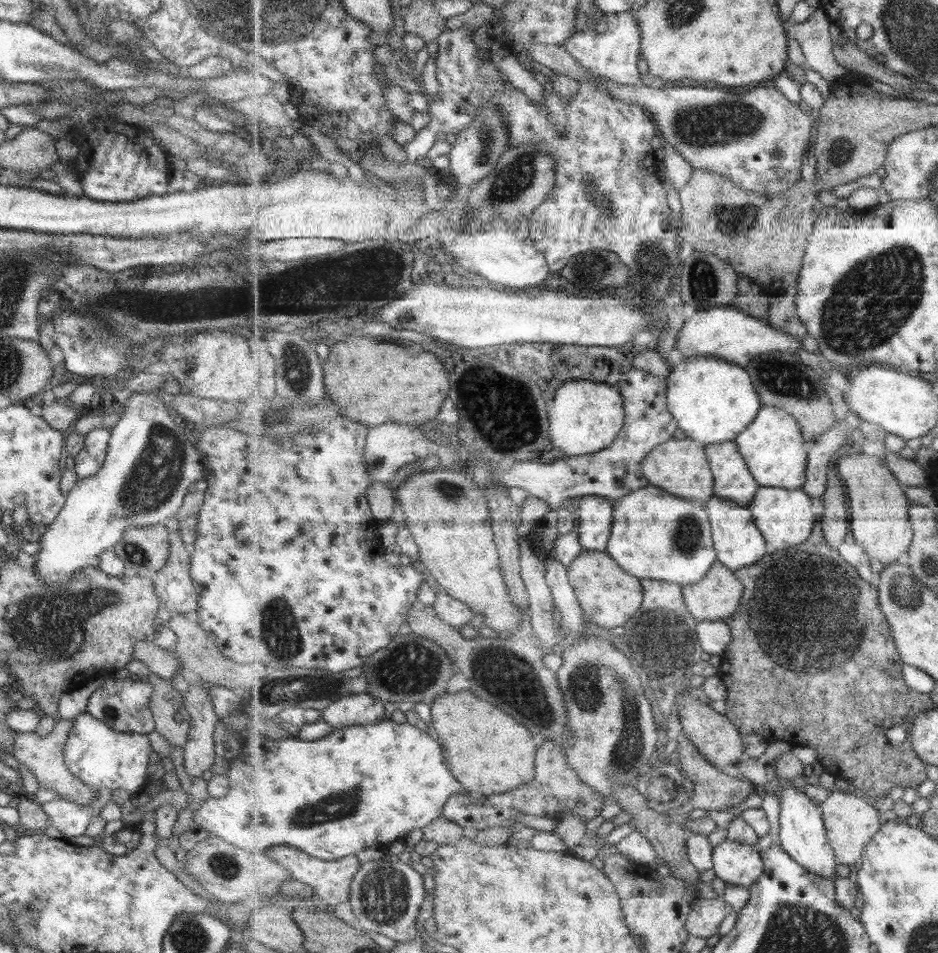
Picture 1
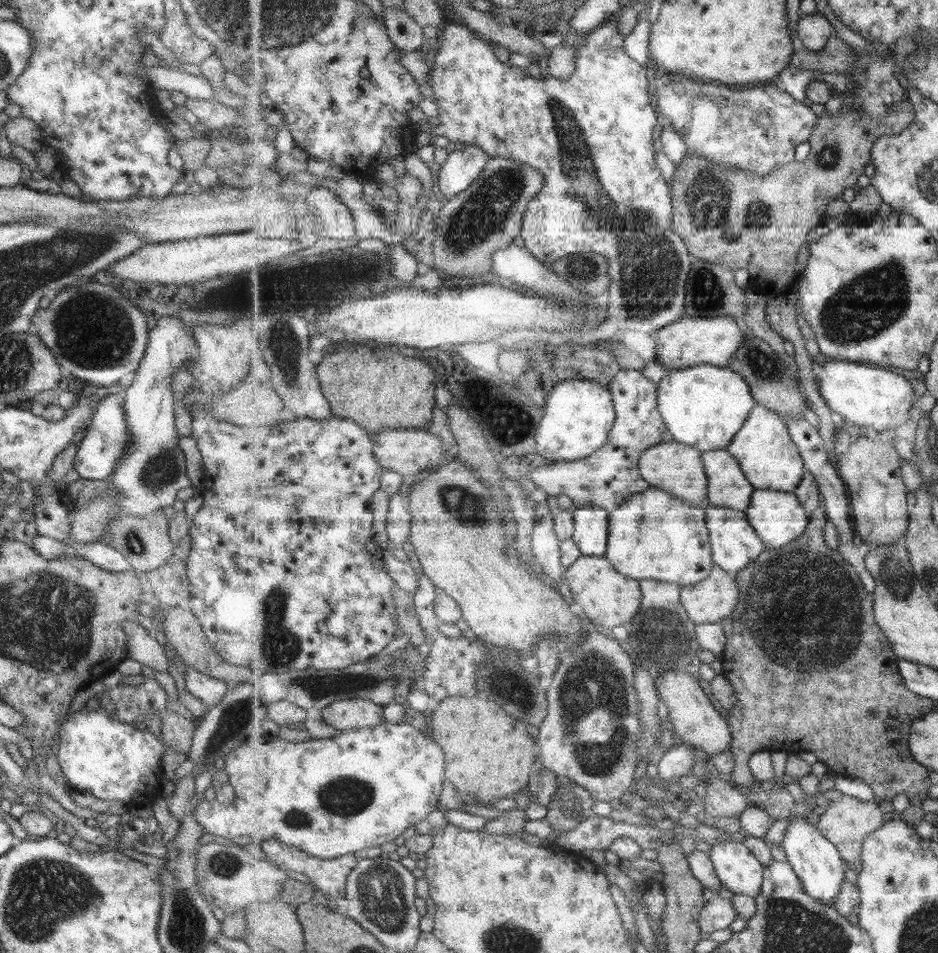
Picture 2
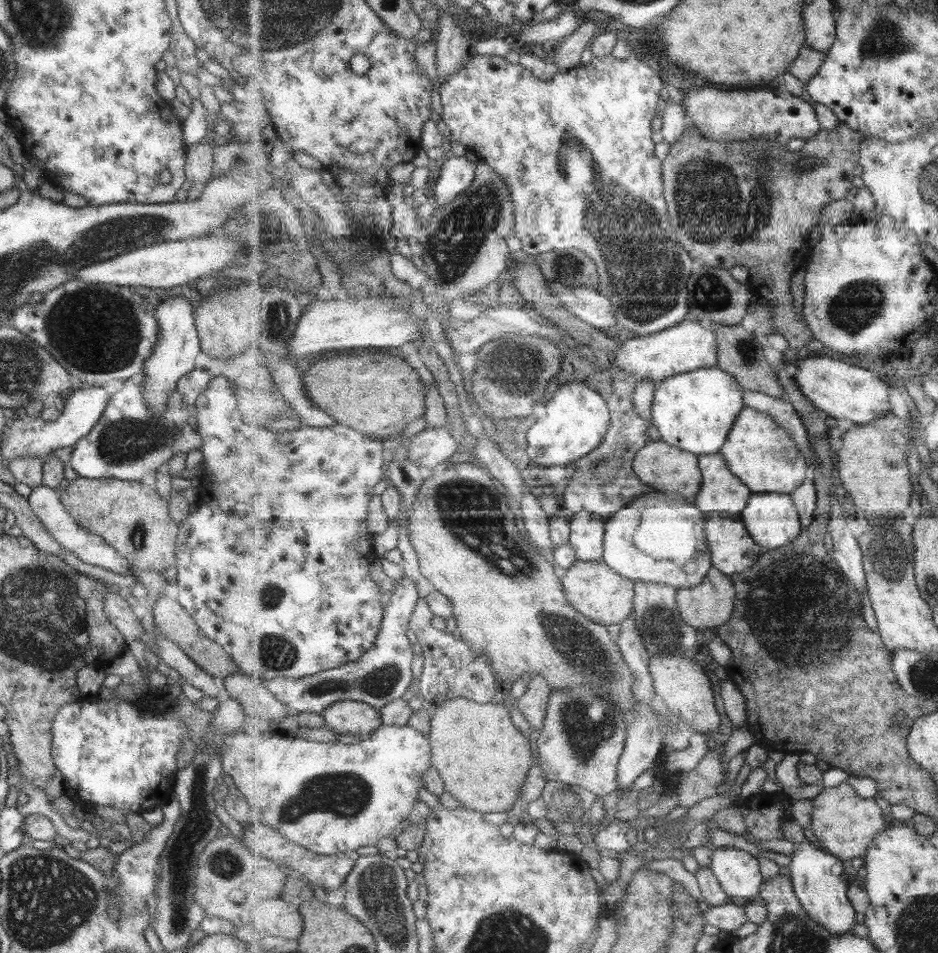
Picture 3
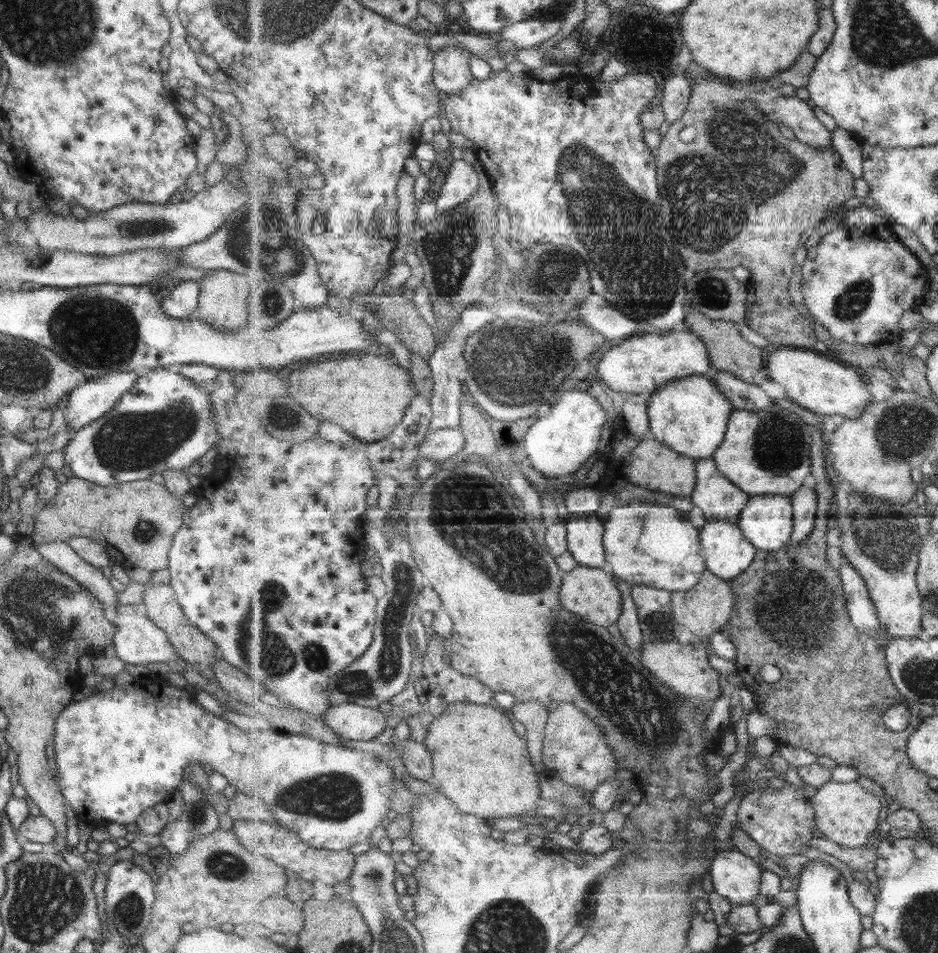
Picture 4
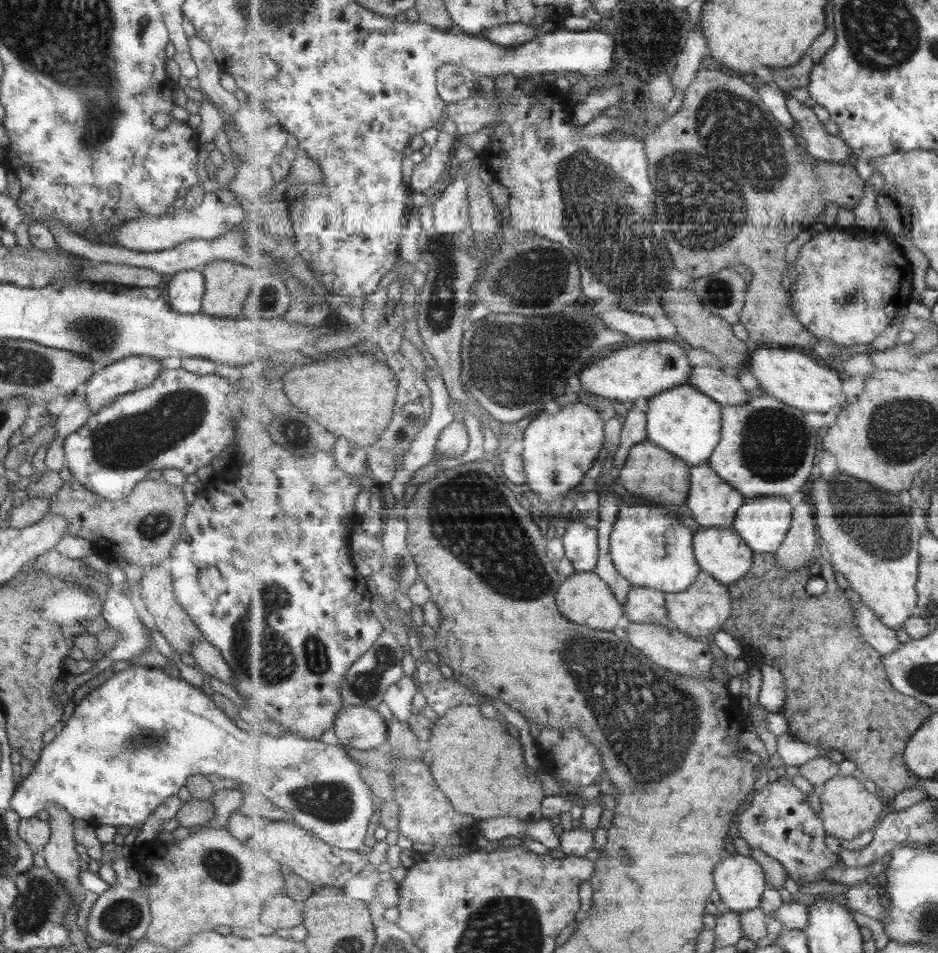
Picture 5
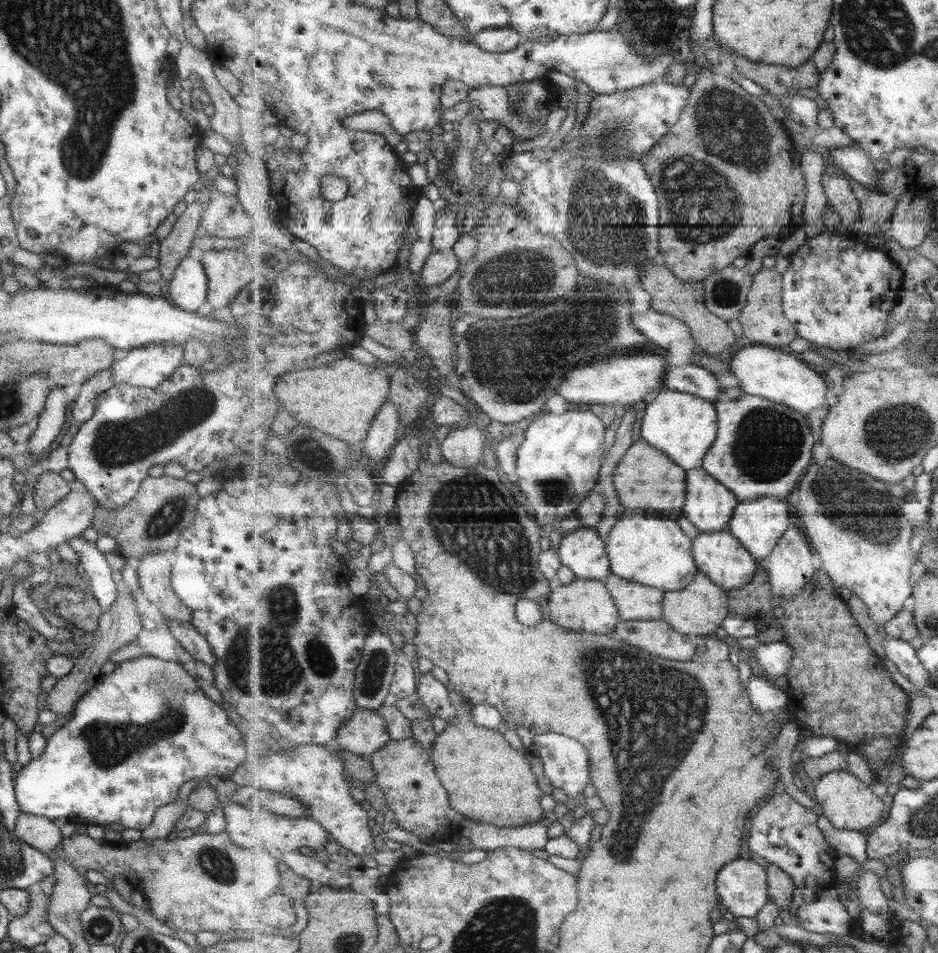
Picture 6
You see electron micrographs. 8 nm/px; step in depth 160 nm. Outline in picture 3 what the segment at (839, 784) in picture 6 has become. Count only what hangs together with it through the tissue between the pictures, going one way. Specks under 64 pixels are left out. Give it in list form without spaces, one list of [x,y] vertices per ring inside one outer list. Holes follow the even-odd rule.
[[[843,783],[833,788],[823,787],[822,793],[811,800],[813,809],[810,814],[810,834],[815,837],[825,849],[843,861],[859,858],[859,856],[863,857],[868,852],[873,839],[875,839],[884,828],[889,826],[887,822],[883,820],[883,810],[879,807],[879,801],[880,800],[876,798],[863,798],[859,796],[855,788],[849,783]]]

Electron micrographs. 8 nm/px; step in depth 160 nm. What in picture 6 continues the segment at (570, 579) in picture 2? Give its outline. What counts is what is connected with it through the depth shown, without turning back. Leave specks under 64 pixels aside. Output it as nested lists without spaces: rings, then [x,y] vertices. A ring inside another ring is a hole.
[[[575,579],[571,584],[556,584],[547,606],[547,616],[555,624],[575,632],[609,635],[623,620],[606,583],[601,580]]]

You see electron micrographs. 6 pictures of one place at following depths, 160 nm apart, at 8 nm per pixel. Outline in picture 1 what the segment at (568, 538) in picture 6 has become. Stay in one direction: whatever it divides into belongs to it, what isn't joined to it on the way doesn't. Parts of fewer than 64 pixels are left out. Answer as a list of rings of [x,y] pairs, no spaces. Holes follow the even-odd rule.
[[[596,495],[581,498],[578,537],[583,549],[606,552],[614,523],[614,503]]]

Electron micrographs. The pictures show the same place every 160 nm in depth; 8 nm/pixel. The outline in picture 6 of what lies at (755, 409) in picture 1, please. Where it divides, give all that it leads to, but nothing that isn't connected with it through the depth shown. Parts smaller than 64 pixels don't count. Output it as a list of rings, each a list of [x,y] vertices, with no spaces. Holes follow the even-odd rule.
[[[665,388],[647,405],[642,405],[641,438],[673,458],[685,470],[702,466],[717,440],[719,418],[715,402],[696,394]]]

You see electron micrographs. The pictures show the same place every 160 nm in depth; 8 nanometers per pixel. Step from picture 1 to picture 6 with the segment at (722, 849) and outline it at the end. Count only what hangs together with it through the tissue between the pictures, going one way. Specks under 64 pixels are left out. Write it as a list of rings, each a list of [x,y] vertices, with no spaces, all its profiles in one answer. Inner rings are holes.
[[[741,856],[722,868],[717,878],[720,903],[734,917],[757,918],[769,902],[768,870]]]

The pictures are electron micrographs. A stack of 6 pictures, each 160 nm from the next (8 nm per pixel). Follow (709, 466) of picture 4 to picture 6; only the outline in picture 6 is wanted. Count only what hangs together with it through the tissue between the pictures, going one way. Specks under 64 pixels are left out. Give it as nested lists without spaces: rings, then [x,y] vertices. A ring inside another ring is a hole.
[[[703,466],[687,470],[687,478],[688,494],[682,507],[685,517],[700,533],[723,530],[740,503],[736,494],[709,475]]]

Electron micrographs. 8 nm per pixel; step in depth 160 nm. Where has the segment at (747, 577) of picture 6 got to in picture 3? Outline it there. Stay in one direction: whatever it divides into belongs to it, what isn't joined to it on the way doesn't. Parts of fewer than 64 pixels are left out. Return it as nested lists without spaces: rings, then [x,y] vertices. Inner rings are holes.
[[[709,515],[706,528],[713,567],[725,574],[735,574],[751,568],[761,556],[761,550],[765,550],[753,540],[740,517]]]

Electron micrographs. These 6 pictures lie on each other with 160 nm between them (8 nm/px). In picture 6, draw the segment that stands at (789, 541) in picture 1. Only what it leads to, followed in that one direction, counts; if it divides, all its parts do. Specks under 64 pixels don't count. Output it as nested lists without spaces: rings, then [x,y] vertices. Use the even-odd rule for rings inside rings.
[[[763,498],[763,500],[740,502],[728,525],[733,536],[744,544],[753,557],[760,560],[768,559],[772,555],[781,537],[792,526],[793,519],[793,508],[789,507],[786,501],[777,498]]]

